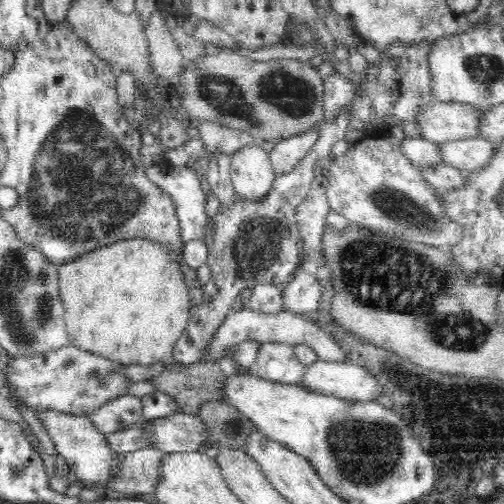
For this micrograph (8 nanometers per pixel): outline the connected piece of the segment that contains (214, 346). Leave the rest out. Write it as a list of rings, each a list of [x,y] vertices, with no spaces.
[[[247,306],[240,310],[232,310],[225,316],[220,323],[220,328],[216,330],[212,343],[209,343],[205,356],[202,361],[218,361],[222,357],[226,357],[228,348],[237,346],[240,342],[246,340],[254,340],[260,344],[268,342],[286,343],[288,345],[305,345],[312,348],[316,352],[318,360],[324,362],[349,362],[346,352],[334,341],[330,330],[322,329],[316,321],[309,319],[307,315],[298,315],[290,313],[283,309],[274,314],[258,314]]]

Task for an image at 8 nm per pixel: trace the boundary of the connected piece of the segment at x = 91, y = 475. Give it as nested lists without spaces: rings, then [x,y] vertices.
[[[44,410],[36,414],[36,417],[42,422],[58,454],[65,458],[63,466],[84,485],[106,488],[106,484],[118,468],[118,453],[112,450],[112,447],[108,447],[106,435],[94,427],[90,417],[62,414],[53,410]]]

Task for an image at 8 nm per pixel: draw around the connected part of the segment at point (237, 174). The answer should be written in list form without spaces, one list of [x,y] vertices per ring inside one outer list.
[[[256,144],[231,154],[230,175],[238,197],[252,202],[262,201],[277,177],[269,153]]]

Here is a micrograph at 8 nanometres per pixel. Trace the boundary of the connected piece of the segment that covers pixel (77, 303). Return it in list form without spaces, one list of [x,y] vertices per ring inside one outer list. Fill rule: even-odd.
[[[142,238],[119,241],[60,265],[58,290],[65,308],[66,333],[74,347],[122,365],[149,365],[170,357],[184,334],[192,307],[180,266],[162,245]]]

